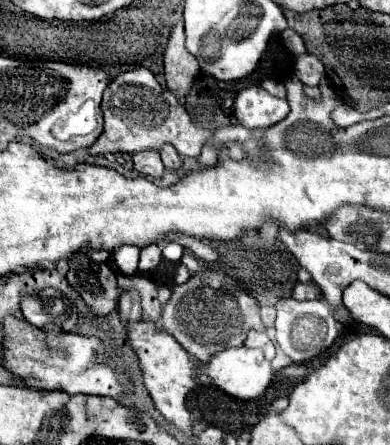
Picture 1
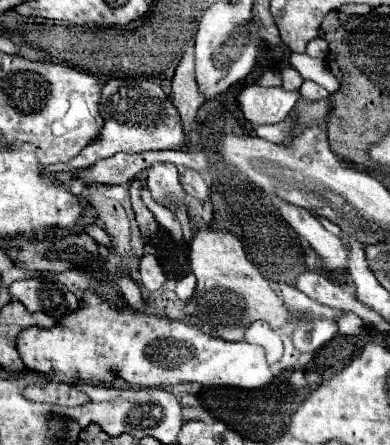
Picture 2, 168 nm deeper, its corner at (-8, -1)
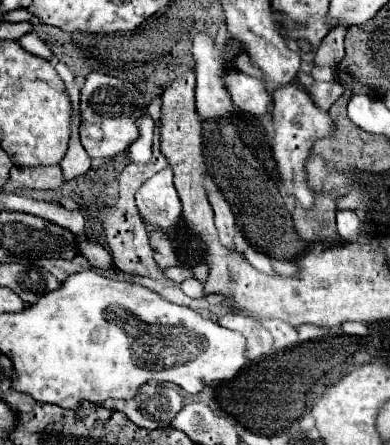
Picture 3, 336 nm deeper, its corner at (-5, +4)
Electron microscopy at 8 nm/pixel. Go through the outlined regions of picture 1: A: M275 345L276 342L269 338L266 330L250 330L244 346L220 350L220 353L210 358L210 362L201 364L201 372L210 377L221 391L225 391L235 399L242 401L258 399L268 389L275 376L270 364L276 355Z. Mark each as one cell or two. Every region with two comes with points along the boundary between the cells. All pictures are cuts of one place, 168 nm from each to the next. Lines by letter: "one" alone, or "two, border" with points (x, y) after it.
A: two, border (244, 346), (258, 348), (270, 360)

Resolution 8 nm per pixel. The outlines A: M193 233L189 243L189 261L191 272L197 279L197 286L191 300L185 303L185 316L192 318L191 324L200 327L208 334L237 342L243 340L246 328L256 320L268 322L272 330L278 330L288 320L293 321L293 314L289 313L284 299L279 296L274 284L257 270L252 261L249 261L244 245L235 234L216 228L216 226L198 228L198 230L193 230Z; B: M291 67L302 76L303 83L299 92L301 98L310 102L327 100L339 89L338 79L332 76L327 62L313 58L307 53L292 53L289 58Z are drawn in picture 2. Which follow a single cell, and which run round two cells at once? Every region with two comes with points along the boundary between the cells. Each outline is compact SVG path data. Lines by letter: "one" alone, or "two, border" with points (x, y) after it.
A: one
B: two, border (303, 81), (306, 79), (316, 81), (330, 95)

